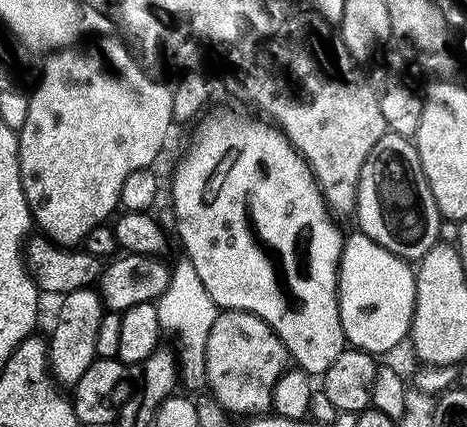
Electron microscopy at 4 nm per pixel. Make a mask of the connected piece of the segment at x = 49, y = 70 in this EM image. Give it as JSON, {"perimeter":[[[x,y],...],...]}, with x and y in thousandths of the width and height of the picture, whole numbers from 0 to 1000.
{"perimeter":[[[240,80],[225,82],[214,112],[180,112],[182,108],[156,108],[131,112],[101,124],[94,141],[94,162],[86,169],[86,190],[77,197],[69,225],[58,227],[49,274],[41,283],[34,309],[34,382],[43,431],[43,454],[51,461],[51,485],[60,489],[66,522],[88,534],[92,550],[122,576],[158,576],[178,564],[182,546],[208,532],[231,504],[238,508],[253,487],[253,461],[261,426],[283,405],[319,391],[317,382],[334,365],[334,326],[343,319],[343,279],[355,272],[355,246],[364,234],[364,206],[355,194],[340,197],[328,171],[300,148],[287,129],[285,115],[263,91],[246,94]]]}

